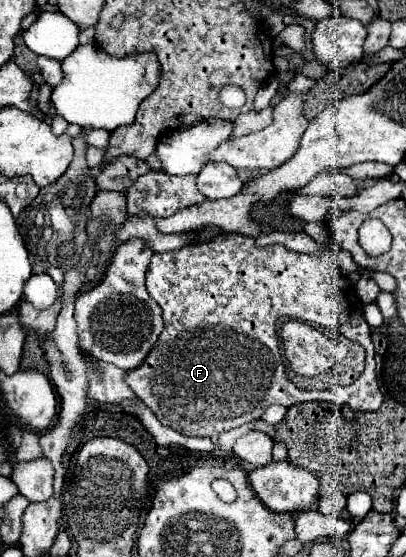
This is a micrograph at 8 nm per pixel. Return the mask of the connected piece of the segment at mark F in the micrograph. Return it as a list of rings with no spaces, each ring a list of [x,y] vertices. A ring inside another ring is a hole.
[[[225,234],[211,240],[209,244],[205,242],[165,254],[153,254],[149,270],[149,294],[155,302],[159,302],[165,314],[165,328],[149,356],[137,368],[133,368],[133,372],[125,372],[125,382],[129,388],[133,388],[137,398],[147,404],[147,408],[159,418],[161,424],[185,436],[215,436],[261,418],[265,408],[271,404],[289,408],[293,404],[301,404],[297,402],[299,398],[309,396],[309,390],[299,390],[285,376],[275,332],[275,324],[283,316],[295,318],[283,324],[281,342],[289,366],[297,376],[313,378],[325,374],[349,356],[345,342],[329,338],[305,322],[339,332],[345,338],[359,342],[369,352],[369,356],[375,354],[371,344],[371,328],[361,316],[363,302],[355,294],[353,286],[339,274],[335,256],[331,252],[299,254],[287,250],[285,246],[259,248],[249,236]]]

